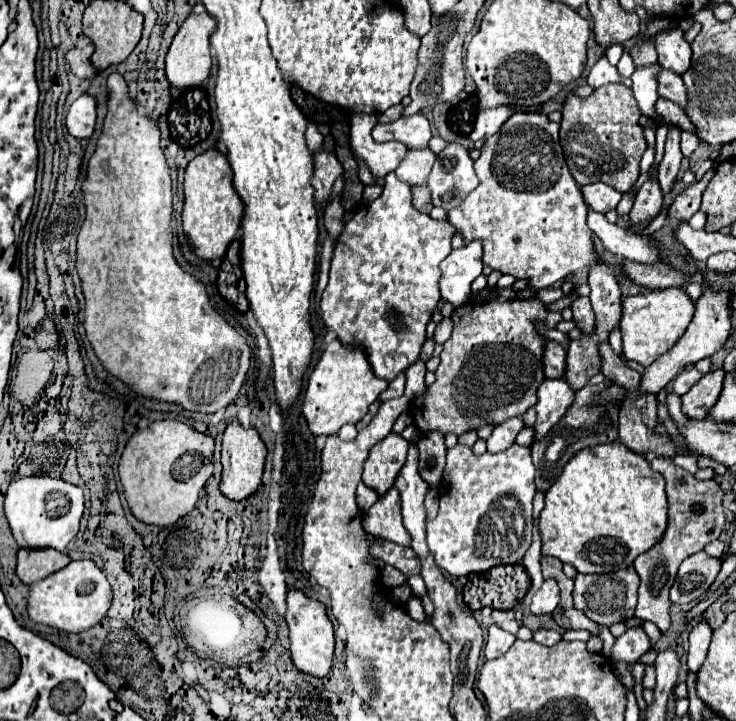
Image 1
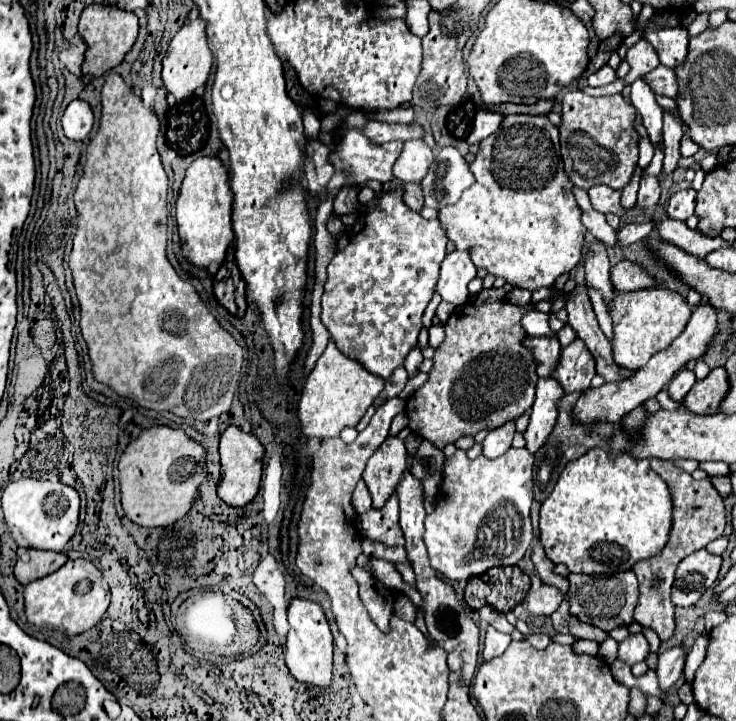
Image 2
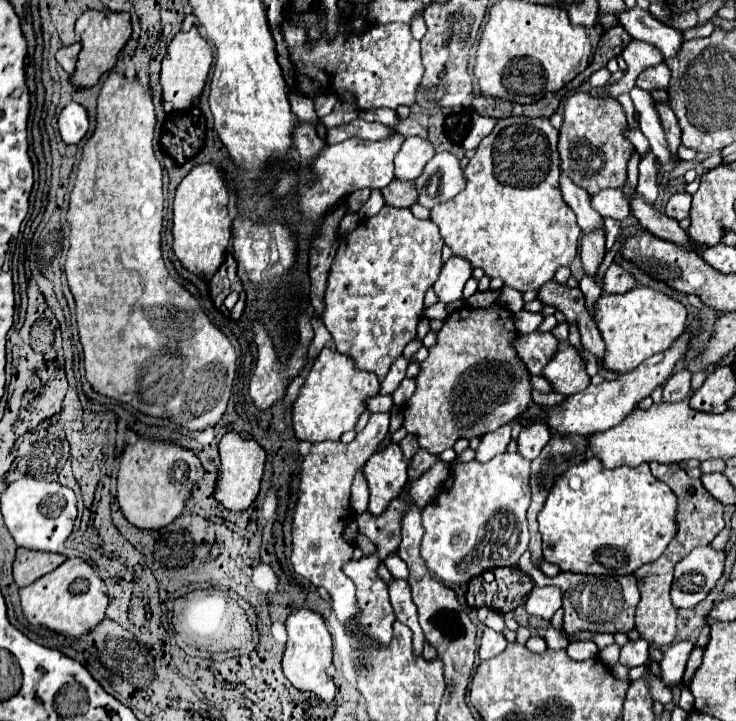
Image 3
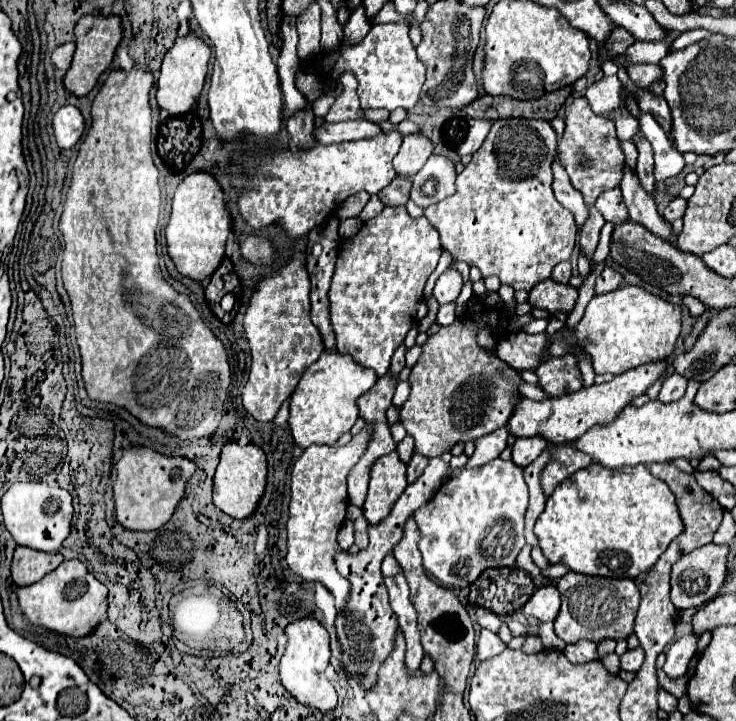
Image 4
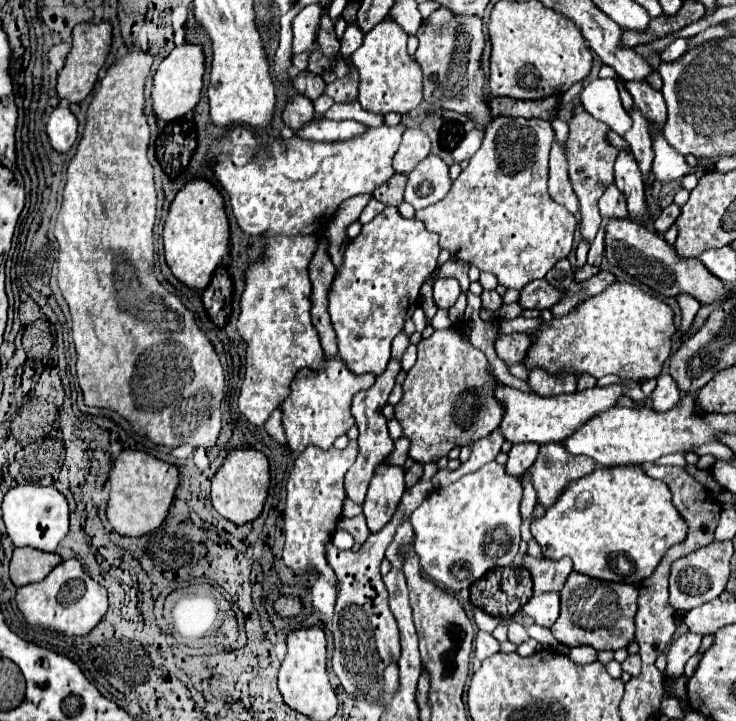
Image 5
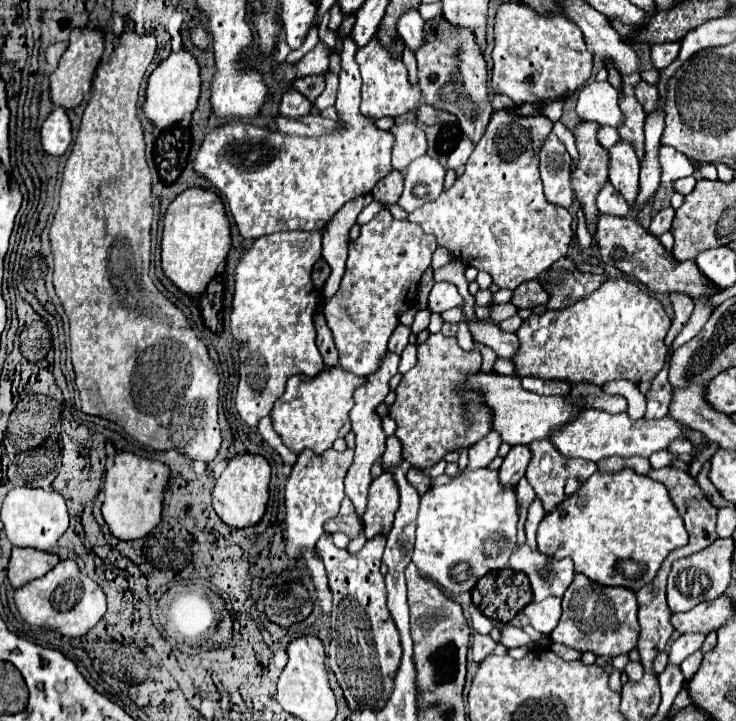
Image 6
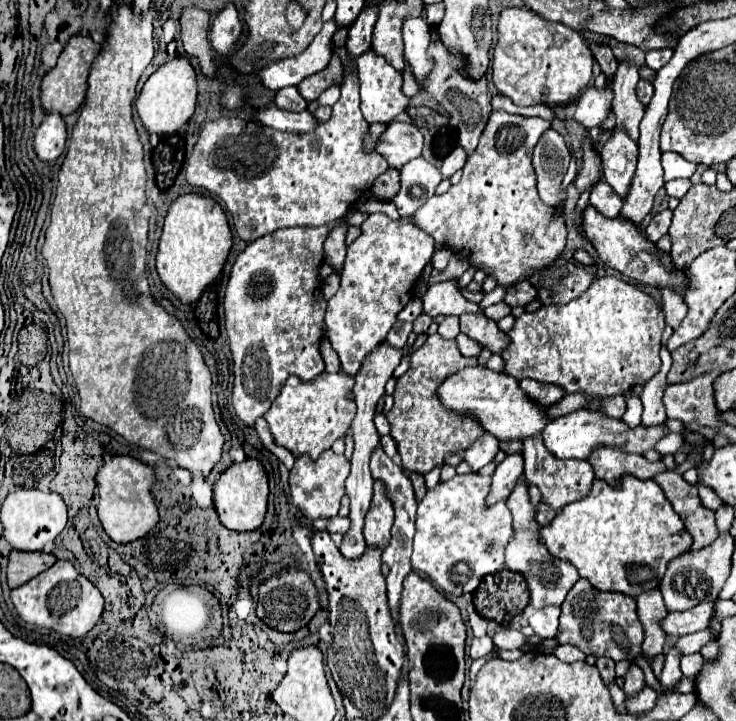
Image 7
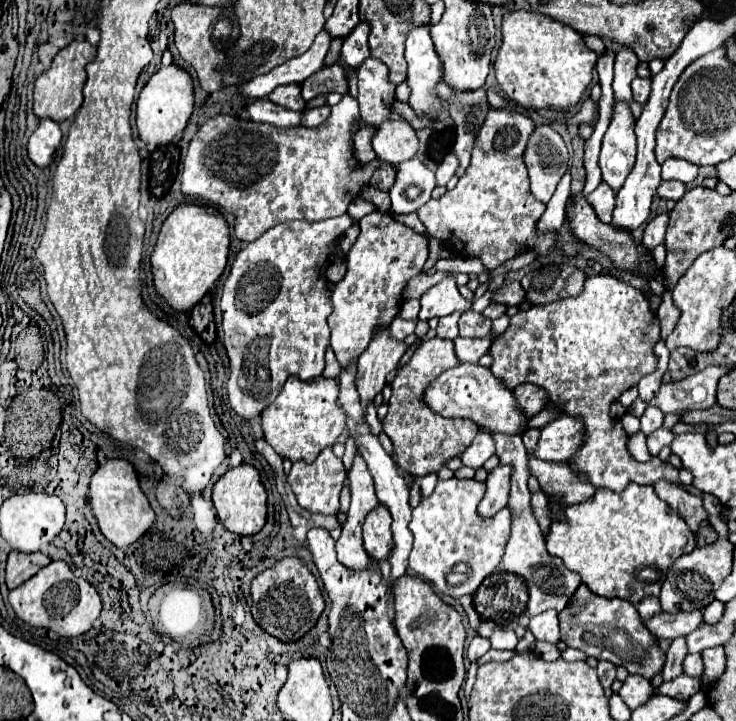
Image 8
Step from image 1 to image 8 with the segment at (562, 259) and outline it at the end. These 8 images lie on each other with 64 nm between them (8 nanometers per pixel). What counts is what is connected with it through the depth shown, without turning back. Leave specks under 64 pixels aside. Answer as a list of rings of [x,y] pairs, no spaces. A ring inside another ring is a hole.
[[[490,108],[480,134],[476,134],[472,162],[464,178],[458,180],[454,190],[438,200],[428,200],[418,210],[428,236],[442,240],[444,246],[452,246],[456,254],[480,258],[488,270],[524,252],[524,248],[546,254],[556,244],[554,232],[540,234],[536,230],[536,222],[546,206],[528,190],[528,170],[522,160],[534,126],[536,124],[522,114]]]

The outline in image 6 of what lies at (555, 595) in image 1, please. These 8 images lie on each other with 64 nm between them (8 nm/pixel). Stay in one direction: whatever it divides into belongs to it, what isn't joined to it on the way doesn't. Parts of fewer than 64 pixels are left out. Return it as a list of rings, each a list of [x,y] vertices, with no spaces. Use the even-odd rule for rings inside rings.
[[[546,598],[542,602],[530,602],[524,608],[524,612],[530,618],[530,624],[534,626],[534,630],[550,636],[552,628],[556,628],[562,614],[560,598]]]

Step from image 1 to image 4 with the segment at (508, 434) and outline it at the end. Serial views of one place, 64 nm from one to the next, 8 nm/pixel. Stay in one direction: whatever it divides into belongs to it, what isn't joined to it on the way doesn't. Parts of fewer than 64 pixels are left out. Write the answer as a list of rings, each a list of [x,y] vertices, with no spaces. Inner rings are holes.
[[[498,428],[496,432],[490,432],[484,438],[476,440],[476,450],[474,454],[468,458],[464,468],[476,468],[476,466],[484,466],[488,460],[498,458],[500,452],[506,448],[506,440],[508,440],[508,430],[506,428]]]

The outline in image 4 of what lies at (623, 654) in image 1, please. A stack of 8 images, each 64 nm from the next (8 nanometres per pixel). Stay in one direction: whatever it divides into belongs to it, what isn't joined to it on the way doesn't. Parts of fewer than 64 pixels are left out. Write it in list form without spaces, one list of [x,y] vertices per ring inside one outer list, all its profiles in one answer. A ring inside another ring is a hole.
[[[636,648],[636,650],[628,650],[620,662],[622,662],[622,670],[628,670],[628,672],[638,672],[640,666],[642,666],[642,660],[644,660],[644,652],[642,648]]]

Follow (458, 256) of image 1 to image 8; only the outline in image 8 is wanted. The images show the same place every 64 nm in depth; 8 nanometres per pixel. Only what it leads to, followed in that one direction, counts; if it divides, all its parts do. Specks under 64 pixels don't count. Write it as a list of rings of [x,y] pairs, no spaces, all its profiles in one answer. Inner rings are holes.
[[[448,276],[422,294],[418,320],[442,318],[442,316],[448,316],[452,312],[470,310],[470,306],[472,306],[472,302],[460,296],[454,278]]]

